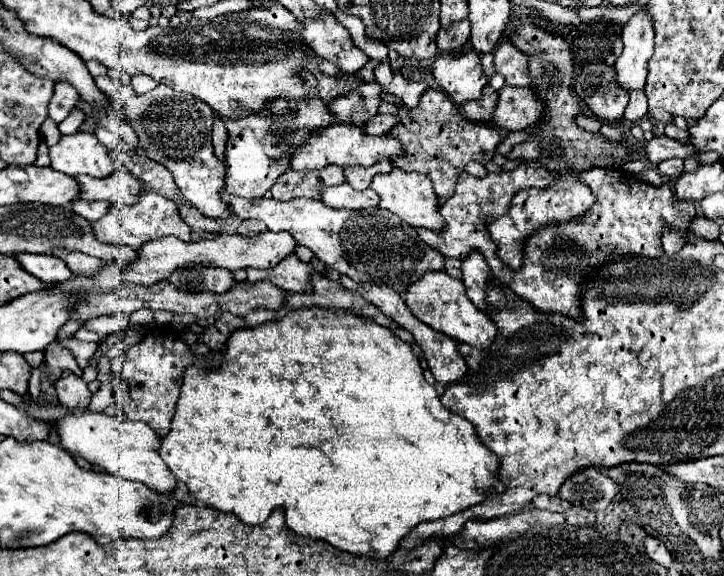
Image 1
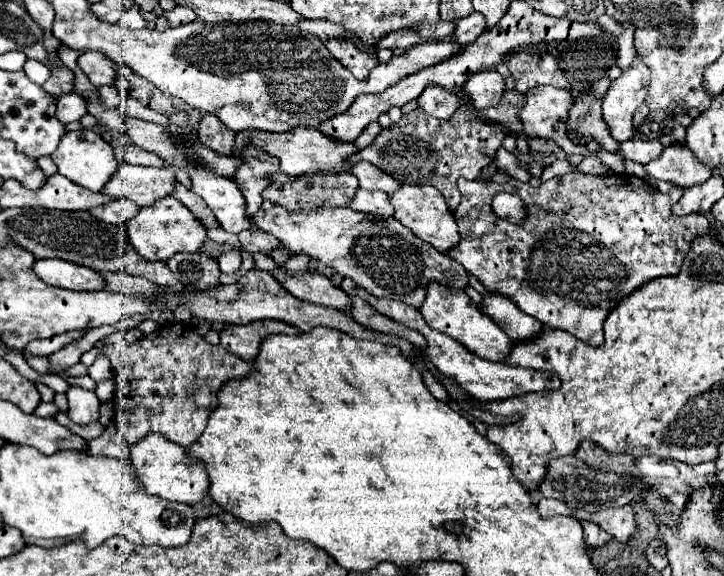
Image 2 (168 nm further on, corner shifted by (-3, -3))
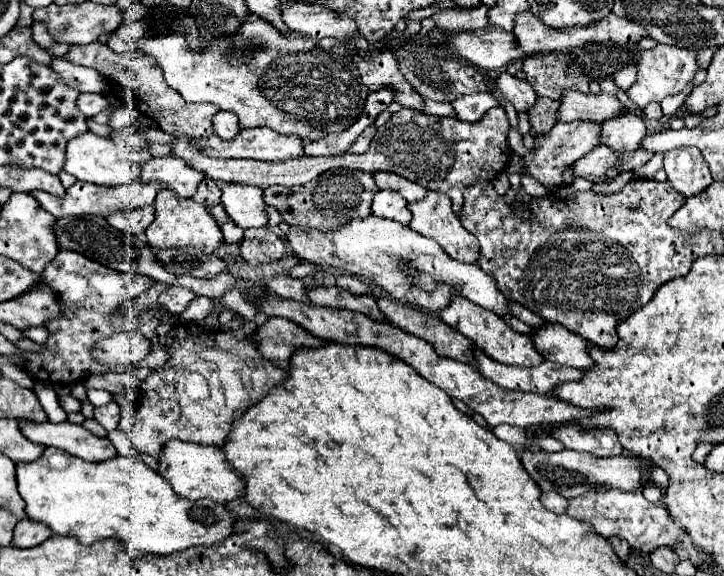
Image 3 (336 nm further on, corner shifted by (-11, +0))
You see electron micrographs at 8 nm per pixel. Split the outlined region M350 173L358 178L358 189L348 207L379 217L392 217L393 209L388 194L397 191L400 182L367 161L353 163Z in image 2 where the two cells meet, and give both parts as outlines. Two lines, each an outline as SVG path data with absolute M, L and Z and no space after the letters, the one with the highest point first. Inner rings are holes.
M367 161L353 163L350 173L358 178L358 188L369 192L383 191L388 195L397 191L400 187L400 182L397 182L390 174L386 174Z
M358 188L349 201L348 207L358 212L377 215L379 217L392 217L393 209L388 201L389 195L383 191L369 192Z

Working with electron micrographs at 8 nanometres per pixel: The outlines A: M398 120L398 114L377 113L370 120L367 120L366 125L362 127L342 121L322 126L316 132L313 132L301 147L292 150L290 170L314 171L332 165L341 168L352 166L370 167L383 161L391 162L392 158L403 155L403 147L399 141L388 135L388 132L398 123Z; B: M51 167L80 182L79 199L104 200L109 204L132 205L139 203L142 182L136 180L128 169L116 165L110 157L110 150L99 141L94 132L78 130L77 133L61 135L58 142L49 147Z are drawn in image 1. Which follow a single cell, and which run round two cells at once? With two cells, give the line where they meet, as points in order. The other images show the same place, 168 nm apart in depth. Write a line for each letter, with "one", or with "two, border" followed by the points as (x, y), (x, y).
A: two, border (362, 127), (370, 135), (387, 134)
B: two, border (117, 165), (107, 175), (100, 178), (95, 178), (88, 174), (80, 174), (75, 178)

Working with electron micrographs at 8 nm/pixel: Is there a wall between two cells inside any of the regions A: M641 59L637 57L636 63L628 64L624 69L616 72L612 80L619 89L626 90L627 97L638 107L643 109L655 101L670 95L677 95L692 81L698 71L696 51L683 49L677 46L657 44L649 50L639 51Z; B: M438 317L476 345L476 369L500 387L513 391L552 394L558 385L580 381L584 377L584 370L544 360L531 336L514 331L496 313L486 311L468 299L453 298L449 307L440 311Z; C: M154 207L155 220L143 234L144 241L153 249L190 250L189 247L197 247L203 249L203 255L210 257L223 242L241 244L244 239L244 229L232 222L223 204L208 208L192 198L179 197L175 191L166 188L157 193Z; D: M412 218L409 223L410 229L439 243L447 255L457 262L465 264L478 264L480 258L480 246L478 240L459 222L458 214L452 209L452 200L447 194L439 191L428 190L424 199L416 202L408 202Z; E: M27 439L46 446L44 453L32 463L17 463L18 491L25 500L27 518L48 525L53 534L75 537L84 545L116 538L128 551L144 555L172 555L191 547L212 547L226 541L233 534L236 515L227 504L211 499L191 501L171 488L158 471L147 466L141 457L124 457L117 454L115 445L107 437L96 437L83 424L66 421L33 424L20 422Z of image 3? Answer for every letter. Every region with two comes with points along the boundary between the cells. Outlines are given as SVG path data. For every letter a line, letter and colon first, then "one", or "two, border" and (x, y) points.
A: two, border (636, 63), (635, 80), (625, 89)
B: two, border (476, 349), (479, 348), (494, 360), (504, 364), (532, 366), (544, 360)
C: two, border (208, 208), (207, 210), (222, 232), (224, 241)
D: one
E: two, border (46, 447), (54, 446), (69, 454), (96, 463), (117, 455)

